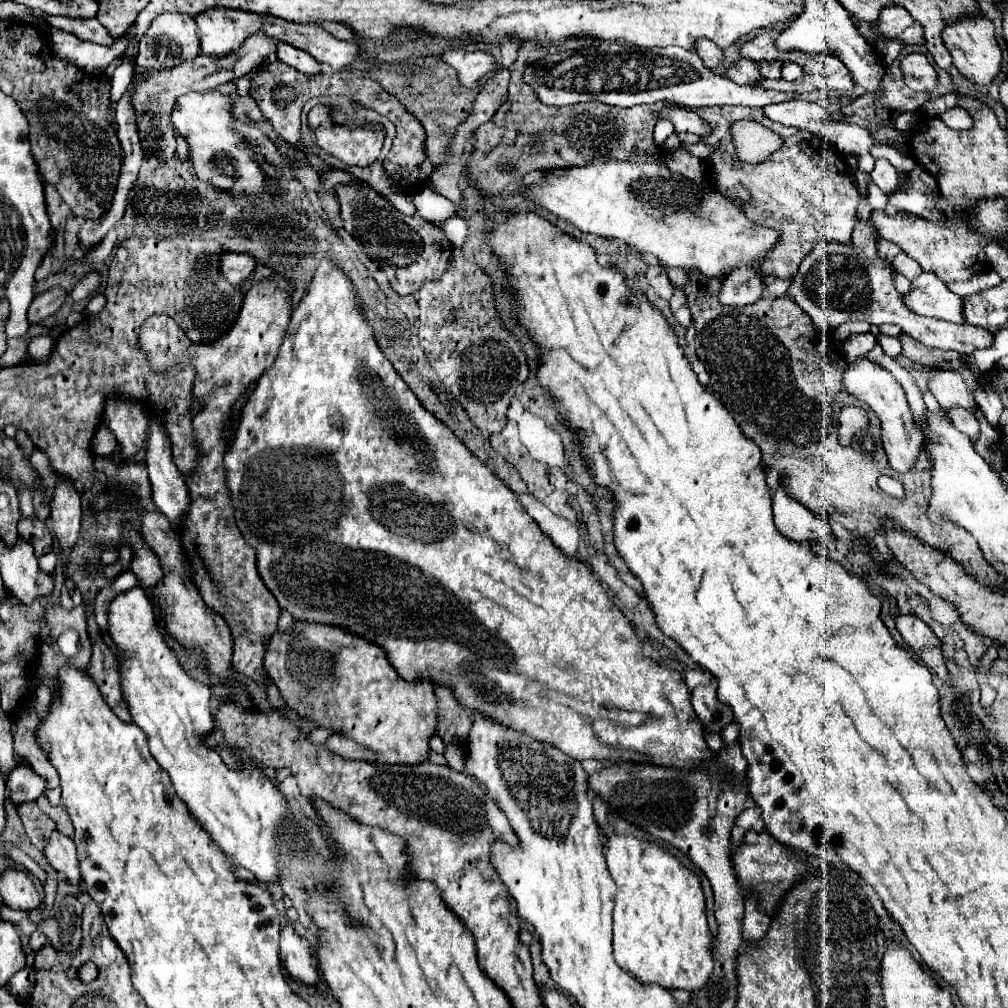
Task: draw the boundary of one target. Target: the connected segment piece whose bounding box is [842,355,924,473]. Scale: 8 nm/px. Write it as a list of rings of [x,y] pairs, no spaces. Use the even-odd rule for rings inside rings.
[[[860,355],[854,363],[848,363],[848,369],[844,371],[842,383],[850,395],[854,395],[858,401],[862,401],[868,409],[872,409],[880,417],[882,441],[884,441],[884,451],[888,455],[888,463],[898,473],[906,473],[914,465],[914,461],[920,453],[920,447],[924,443],[924,435],[912,419],[912,413],[910,413],[902,385],[882,365],[870,361],[868,355]]]

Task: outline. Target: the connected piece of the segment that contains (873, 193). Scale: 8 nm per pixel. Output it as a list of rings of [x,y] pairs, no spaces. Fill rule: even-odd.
[[[868,183],[868,203],[872,209],[882,209],[886,207],[886,197],[884,193],[876,187],[876,183]]]

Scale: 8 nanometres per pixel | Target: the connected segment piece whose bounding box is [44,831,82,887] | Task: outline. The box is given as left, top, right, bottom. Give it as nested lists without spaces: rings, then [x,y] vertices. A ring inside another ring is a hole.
[[[60,831],[52,833],[46,849],[44,849],[44,855],[48,859],[48,863],[58,871],[58,873],[64,873],[66,879],[72,883],[72,885],[80,885],[82,883],[82,877],[80,877],[80,869],[78,869],[78,863],[76,863],[76,843],[62,835]]]

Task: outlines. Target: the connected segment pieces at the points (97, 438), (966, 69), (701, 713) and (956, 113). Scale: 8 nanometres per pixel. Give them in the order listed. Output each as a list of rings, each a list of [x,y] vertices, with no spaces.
[[[102,421],[100,427],[96,429],[94,433],[94,439],[92,439],[92,449],[96,451],[96,455],[110,455],[114,449],[116,449],[118,441],[114,437],[114,433],[108,429],[108,425]]]
[[[978,13],[976,17],[960,17],[958,21],[952,21],[942,31],[942,41],[948,47],[958,71],[972,83],[986,85],[1000,73],[1002,53],[994,39],[994,23],[986,15]]]
[[[714,677],[710,679],[708,685],[698,685],[692,691],[692,707],[694,707],[696,715],[700,717],[700,721],[704,723],[706,731],[722,731],[722,727],[734,719],[732,709],[728,709],[728,705],[724,705],[716,697]]]
[[[954,107],[954,109],[948,109],[946,113],[942,113],[942,119],[948,127],[952,129],[968,129],[972,125],[972,119],[968,117],[968,113],[964,113],[964,109],[960,107]]]

